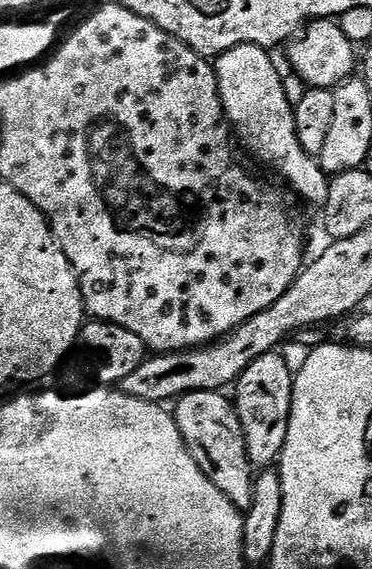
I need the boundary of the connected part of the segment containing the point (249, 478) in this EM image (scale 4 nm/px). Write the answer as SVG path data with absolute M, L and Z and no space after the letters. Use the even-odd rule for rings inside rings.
M221 391L186 392L177 397L172 408L172 419L178 423L182 441L200 470L240 510L250 507L256 469L250 462L246 449L246 435L238 417L233 399Z

